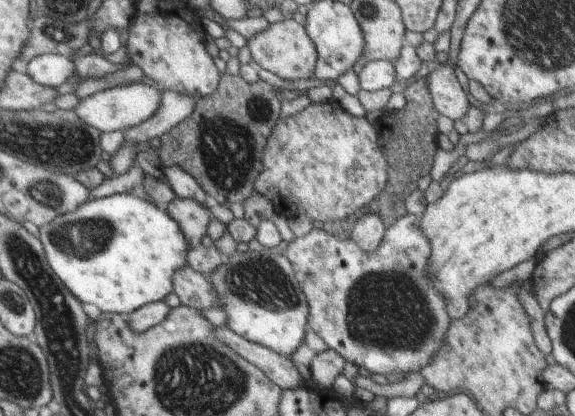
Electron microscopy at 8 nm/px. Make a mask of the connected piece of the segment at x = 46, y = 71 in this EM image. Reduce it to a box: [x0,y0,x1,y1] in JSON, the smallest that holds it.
[27,54,75,88]

